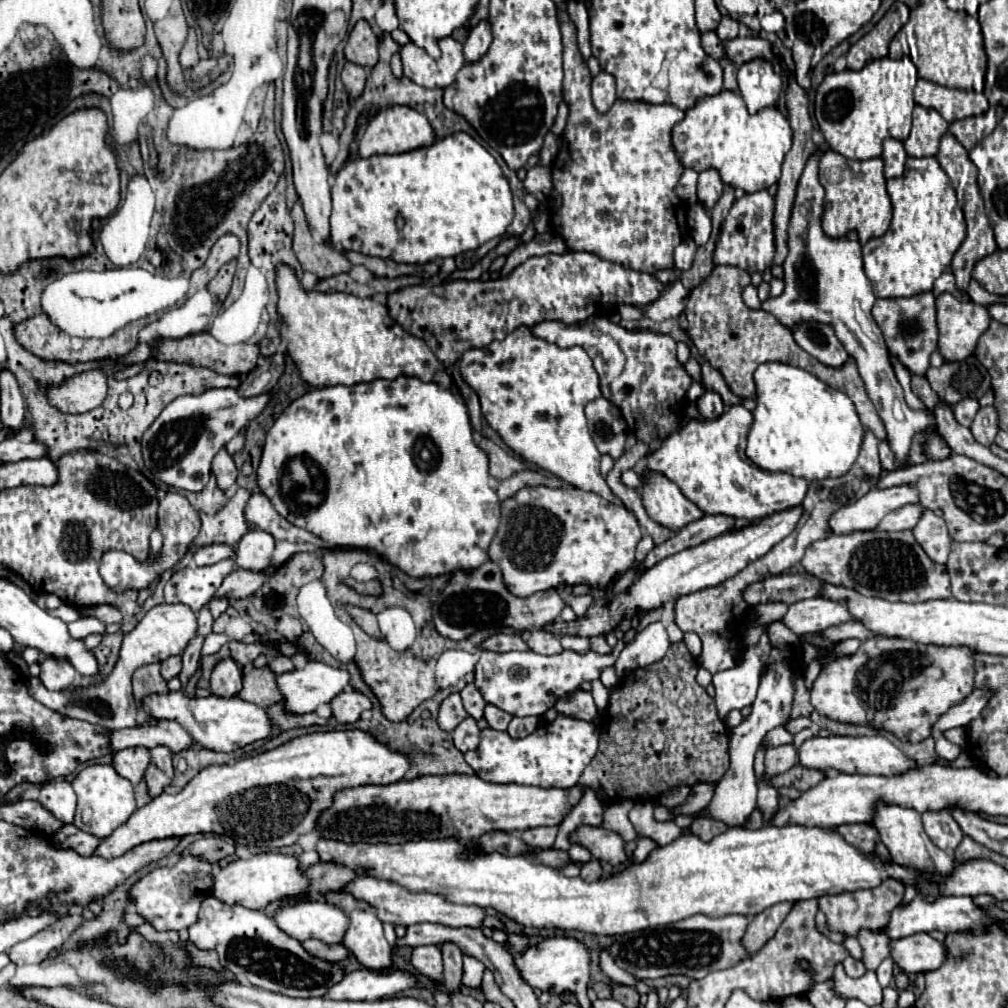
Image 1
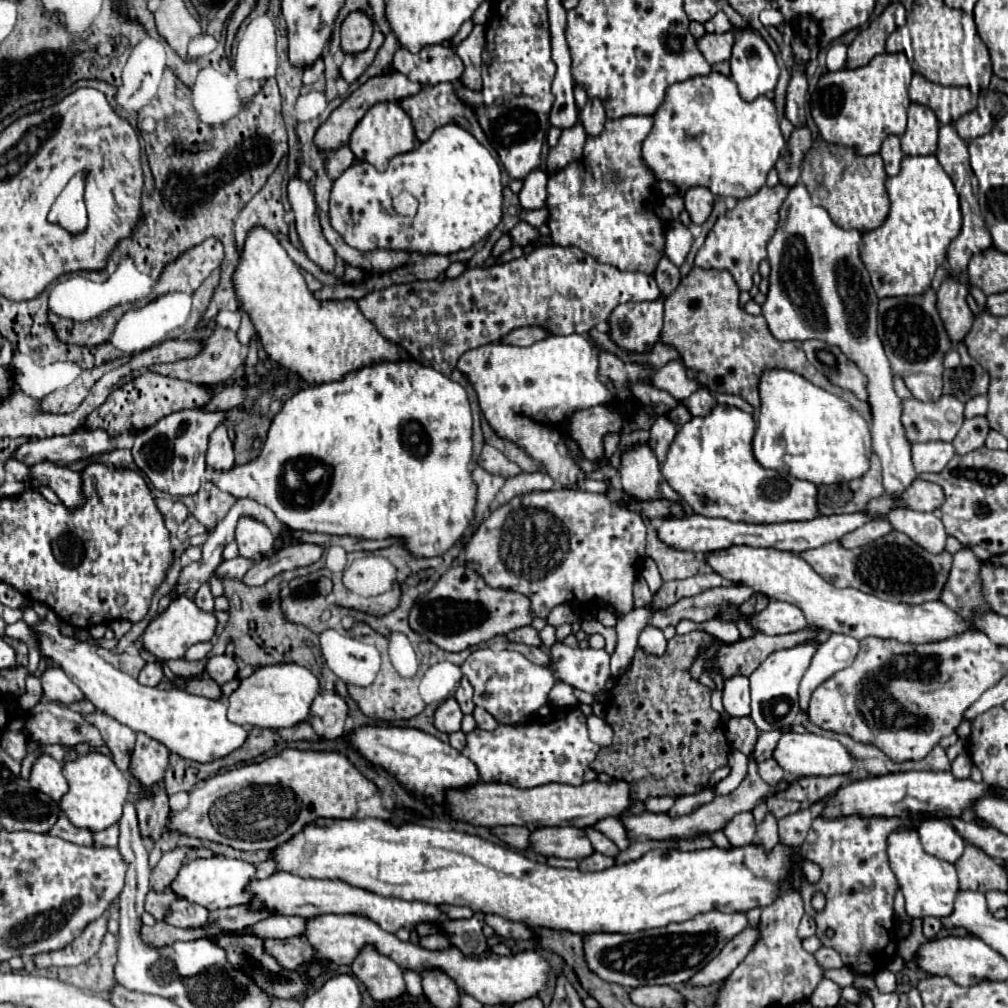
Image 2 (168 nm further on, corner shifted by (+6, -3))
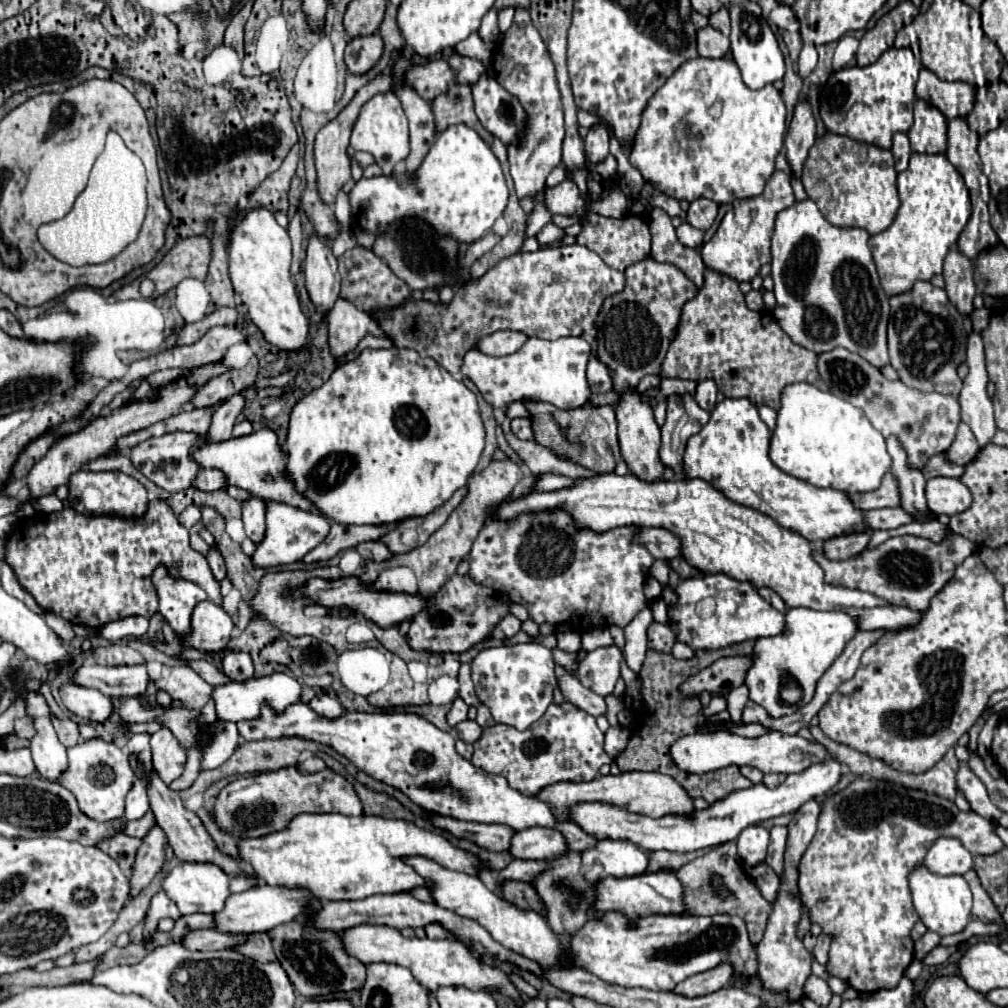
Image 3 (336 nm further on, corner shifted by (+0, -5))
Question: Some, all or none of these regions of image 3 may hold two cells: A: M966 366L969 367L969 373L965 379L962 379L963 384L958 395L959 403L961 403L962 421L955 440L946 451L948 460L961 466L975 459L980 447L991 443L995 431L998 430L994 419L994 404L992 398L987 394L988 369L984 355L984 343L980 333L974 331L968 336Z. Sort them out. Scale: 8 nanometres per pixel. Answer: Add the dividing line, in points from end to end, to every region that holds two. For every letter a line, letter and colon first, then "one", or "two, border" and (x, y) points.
A: two, border (962, 421), (970, 428), (980, 446)

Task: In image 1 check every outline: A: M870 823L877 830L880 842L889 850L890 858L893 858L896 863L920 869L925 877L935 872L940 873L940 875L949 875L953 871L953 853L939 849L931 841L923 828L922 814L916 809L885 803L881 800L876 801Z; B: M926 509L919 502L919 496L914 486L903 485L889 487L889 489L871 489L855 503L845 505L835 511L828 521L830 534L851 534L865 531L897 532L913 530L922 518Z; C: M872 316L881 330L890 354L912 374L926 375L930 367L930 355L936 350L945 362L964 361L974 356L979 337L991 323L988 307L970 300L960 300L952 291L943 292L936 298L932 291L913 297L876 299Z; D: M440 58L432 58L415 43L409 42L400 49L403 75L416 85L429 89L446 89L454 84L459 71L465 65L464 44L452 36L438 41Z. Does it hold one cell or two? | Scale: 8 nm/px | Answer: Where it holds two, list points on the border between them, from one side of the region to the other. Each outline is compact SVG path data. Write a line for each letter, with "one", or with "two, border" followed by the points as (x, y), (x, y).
A: one
B: two, border (918, 502), (903, 504), (891, 510), (880, 521), (876, 527), (877, 529)
C: two, border (936, 298), (935, 324), (937, 328), (937, 349)
D: one

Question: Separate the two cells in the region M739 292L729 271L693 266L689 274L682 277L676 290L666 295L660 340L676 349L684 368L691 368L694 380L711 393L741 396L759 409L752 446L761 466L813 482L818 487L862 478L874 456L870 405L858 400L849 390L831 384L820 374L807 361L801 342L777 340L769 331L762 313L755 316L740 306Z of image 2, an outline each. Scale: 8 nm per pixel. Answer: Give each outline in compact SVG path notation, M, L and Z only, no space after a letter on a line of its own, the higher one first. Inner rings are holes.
M693 266L687 276L677 285L676 290L666 295L664 303L664 325L660 334L663 344L672 345L680 356L684 368L691 368L695 374L694 380L701 383L711 393L729 394L741 396L748 404L760 409L759 381L762 373L769 369L790 370L804 376L812 384L827 390L834 396L840 396L856 408L861 416L872 423L870 405L858 400L852 392L839 386L835 386L820 374L817 369L807 361L802 343L799 341L777 340L769 331L766 318L762 313L755 316L745 311L739 304L739 288L735 283L733 275L726 270L712 270Z
M769 369L759 384L760 409L753 451L764 468L820 485L862 478L870 468L872 423L851 404L790 370Z

